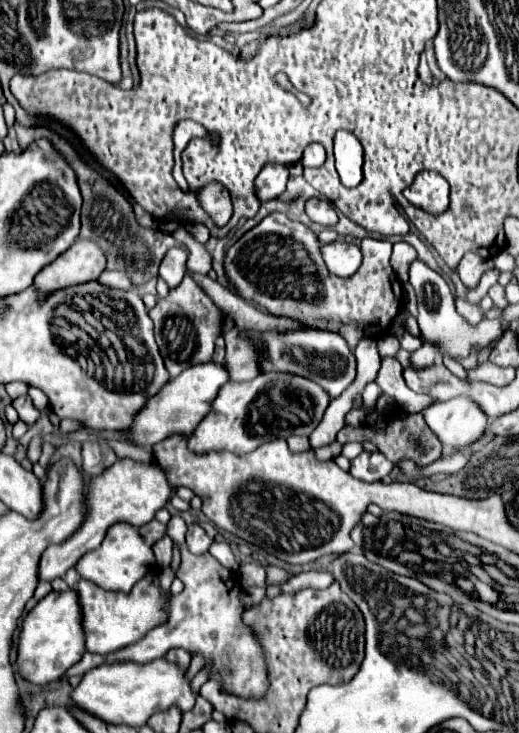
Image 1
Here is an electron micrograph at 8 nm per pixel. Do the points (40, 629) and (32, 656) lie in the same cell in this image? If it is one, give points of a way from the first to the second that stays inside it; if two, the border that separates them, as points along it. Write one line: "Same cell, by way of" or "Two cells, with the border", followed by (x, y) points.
Same cell, by way of (30, 654)

